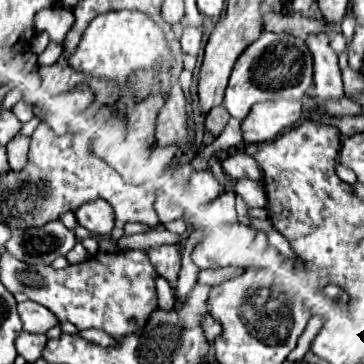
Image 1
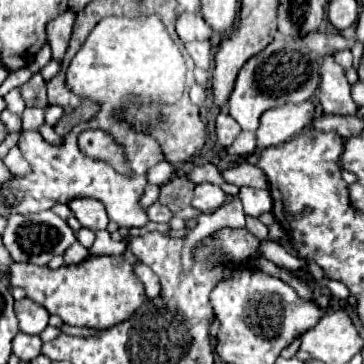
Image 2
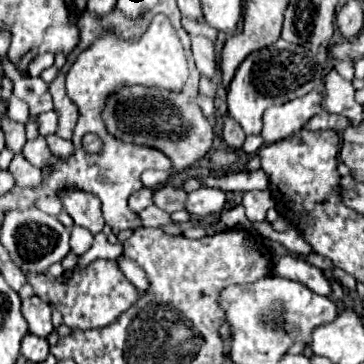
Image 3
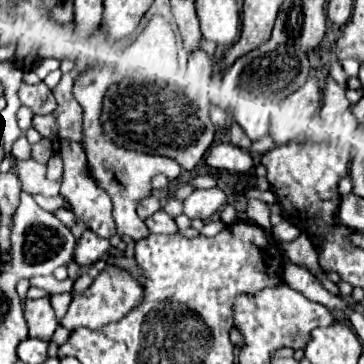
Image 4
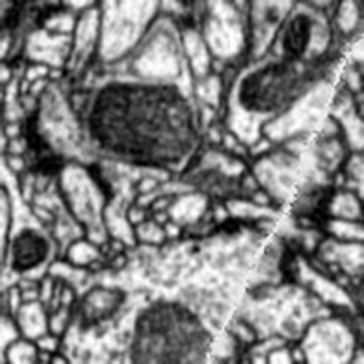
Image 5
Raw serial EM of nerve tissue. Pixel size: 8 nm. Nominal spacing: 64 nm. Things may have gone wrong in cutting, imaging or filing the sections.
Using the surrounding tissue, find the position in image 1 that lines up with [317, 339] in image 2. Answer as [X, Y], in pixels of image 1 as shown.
[321, 343]

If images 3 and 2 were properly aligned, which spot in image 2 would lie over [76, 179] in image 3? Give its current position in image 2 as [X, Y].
[76, 177]

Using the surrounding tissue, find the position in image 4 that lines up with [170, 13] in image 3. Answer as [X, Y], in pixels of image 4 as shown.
[163, 12]

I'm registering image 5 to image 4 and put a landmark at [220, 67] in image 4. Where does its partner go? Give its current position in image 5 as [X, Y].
[224, 75]

